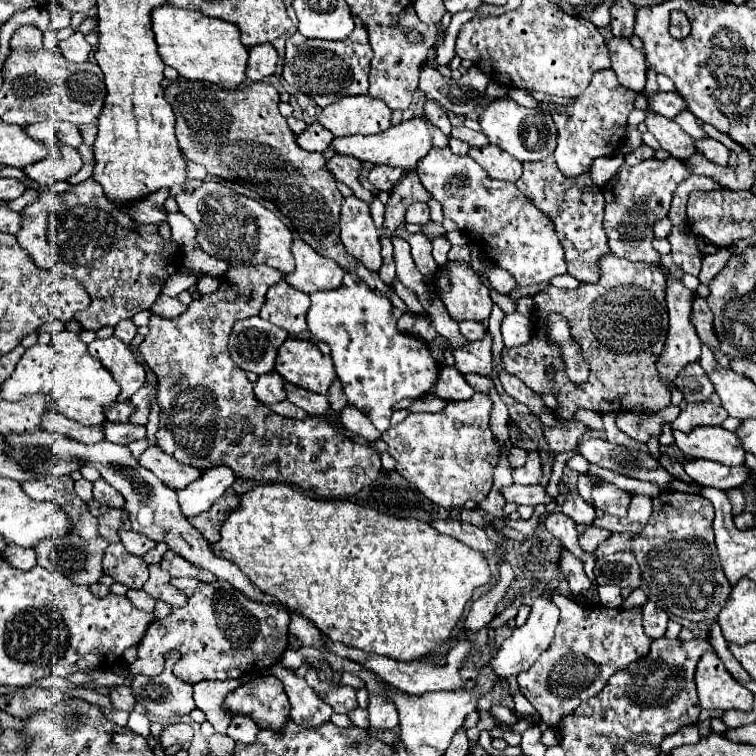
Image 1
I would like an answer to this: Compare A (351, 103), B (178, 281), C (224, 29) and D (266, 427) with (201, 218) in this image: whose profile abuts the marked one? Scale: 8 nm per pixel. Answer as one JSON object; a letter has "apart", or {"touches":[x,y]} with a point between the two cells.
{"A":"apart","B":"apart","C":"apart","D":{"touches":[260,264]}}

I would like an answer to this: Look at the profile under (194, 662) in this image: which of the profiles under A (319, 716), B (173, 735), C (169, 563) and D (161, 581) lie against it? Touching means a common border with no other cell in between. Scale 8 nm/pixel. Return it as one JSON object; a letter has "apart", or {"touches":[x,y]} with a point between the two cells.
{"A":{"touches":[272,666]},"B":"apart","C":{"touches":[181,577]},"D":{"touches":[181,592]}}

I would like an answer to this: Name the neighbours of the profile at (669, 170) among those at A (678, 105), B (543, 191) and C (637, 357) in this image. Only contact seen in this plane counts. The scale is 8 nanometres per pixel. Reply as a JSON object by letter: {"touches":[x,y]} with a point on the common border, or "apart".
{"A":"apart","B":{"touches":[603,221]},"C":{"touches":[634,261]}}

